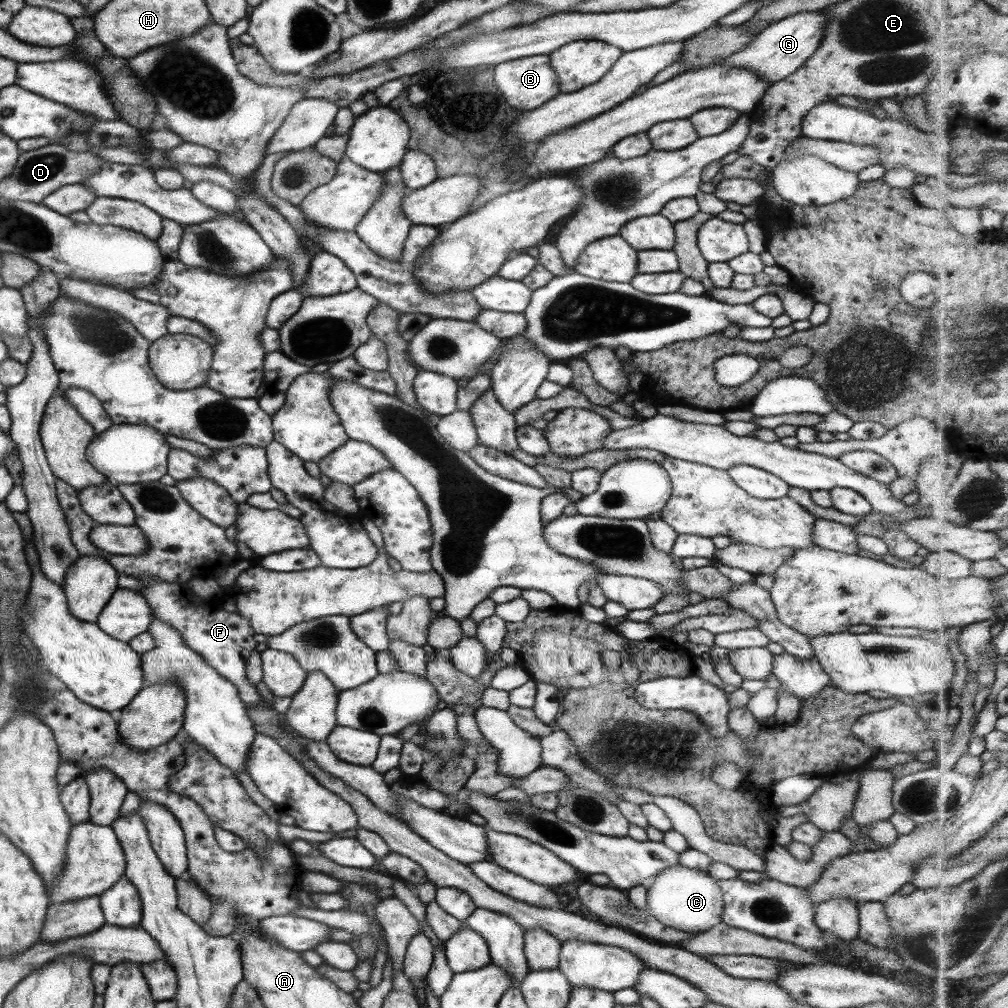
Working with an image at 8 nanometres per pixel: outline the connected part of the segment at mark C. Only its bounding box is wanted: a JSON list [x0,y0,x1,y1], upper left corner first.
[647,864,722,934]

